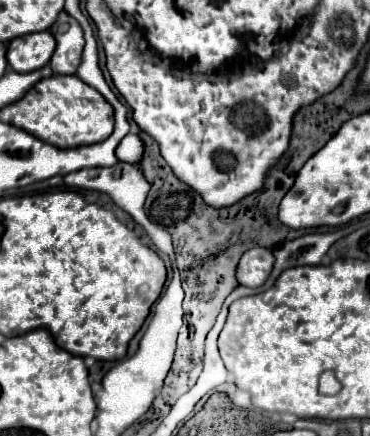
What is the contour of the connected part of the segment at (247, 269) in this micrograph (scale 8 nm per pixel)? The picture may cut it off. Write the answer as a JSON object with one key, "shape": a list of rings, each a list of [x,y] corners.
{"shape":[[[253,247],[245,251],[237,267],[237,281],[245,287],[261,287],[271,275],[275,265],[275,257],[271,249]]]}

